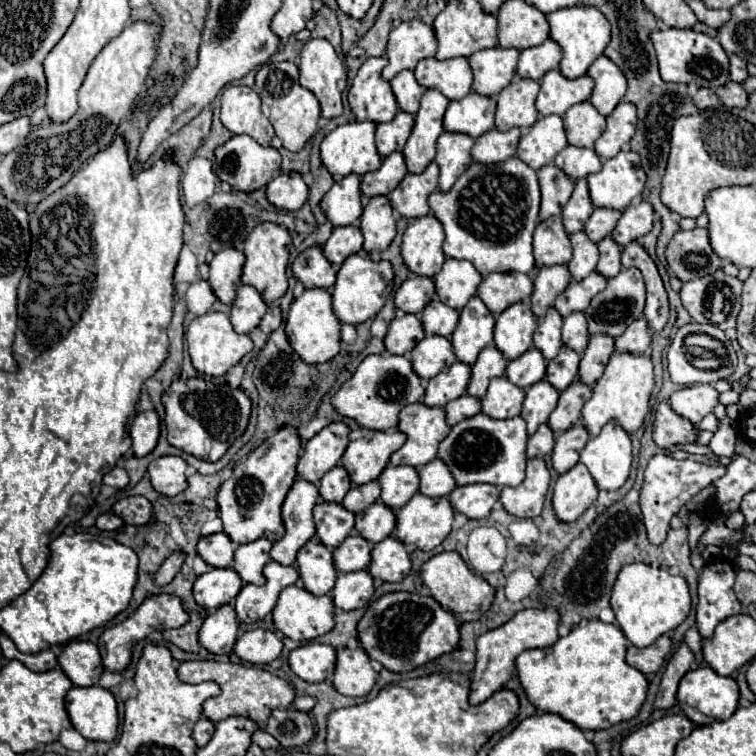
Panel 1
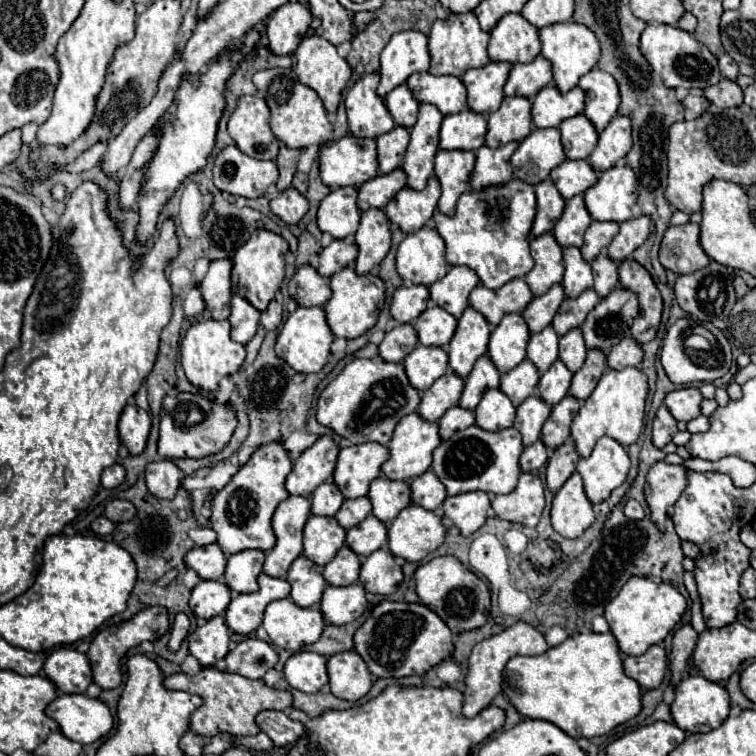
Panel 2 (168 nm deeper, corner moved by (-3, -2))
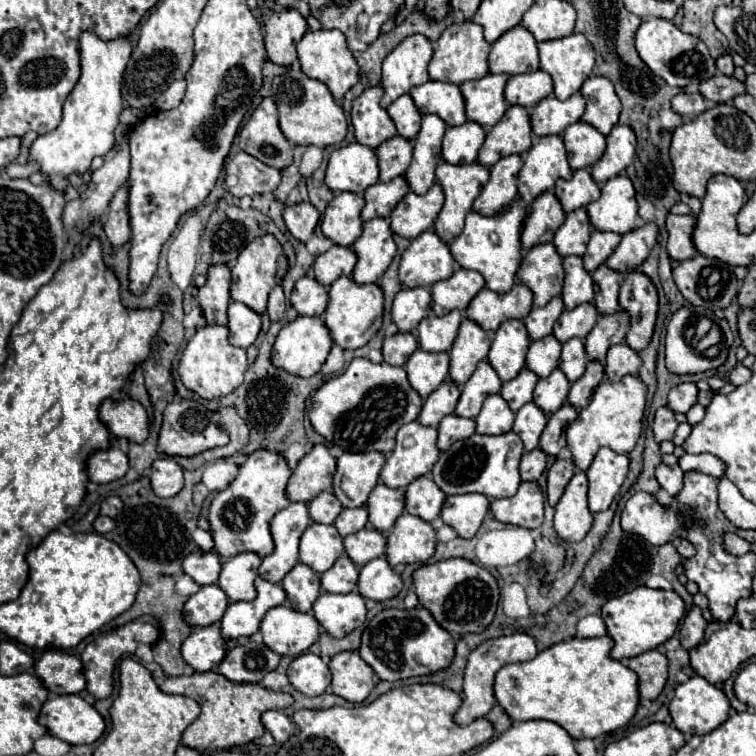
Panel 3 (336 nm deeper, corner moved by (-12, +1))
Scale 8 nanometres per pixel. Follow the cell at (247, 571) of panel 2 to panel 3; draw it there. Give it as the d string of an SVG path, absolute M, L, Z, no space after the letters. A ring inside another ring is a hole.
M242 552L224 560L218 586L230 602L250 602L256 598L254 580L258 578L260 562L260 556L252 552Z

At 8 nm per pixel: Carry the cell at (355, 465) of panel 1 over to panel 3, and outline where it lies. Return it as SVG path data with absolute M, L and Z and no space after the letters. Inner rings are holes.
M346 452L338 458L332 492L340 500L342 508L360 508L366 504L368 494L378 484L384 460L386 456L380 452Z

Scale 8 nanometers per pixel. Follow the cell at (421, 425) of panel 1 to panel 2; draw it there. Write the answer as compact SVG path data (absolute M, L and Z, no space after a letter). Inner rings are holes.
M409 413L407 417L401 417L401 421L397 423L395 433L387 445L391 451L391 457L381 467L383 475L389 479L395 479L395 481L409 481L409 479L425 473L431 467L431 453L439 443L441 443L441 437L439 437L437 423L425 421L417 413Z

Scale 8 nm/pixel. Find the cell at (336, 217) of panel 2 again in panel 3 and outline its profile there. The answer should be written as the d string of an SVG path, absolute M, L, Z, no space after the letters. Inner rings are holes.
M338 192L328 204L322 218L322 232L334 244L352 248L352 244L362 234L360 212L364 208L364 198L352 192Z

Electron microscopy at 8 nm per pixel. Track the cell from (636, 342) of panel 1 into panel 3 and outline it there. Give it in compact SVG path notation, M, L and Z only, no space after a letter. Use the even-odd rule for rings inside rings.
M616 344L608 350L604 364L604 374L608 380L618 382L628 374L638 374L638 370L640 370L640 356L626 344Z

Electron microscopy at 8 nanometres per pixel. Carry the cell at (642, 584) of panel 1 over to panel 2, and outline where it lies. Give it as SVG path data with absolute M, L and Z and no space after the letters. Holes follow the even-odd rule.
M631 577L617 597L605 607L605 619L609 621L611 633L617 637L619 649L625 655L643 655L651 645L661 643L681 621L687 611L687 599L679 589L665 581L653 581L649 577Z

